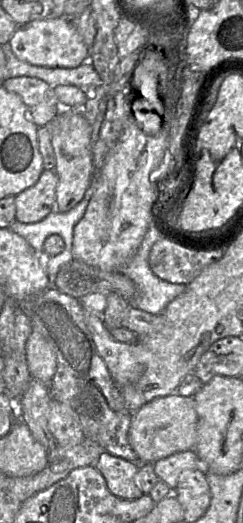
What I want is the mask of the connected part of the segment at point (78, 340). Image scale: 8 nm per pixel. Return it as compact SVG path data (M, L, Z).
M50 286L19 303L30 318L33 331L45 338L56 356L56 372L49 384L50 398L70 409L79 421L85 438L96 442L113 456L141 464L128 437L133 413L127 409L121 388L113 381L98 353L80 300Z

